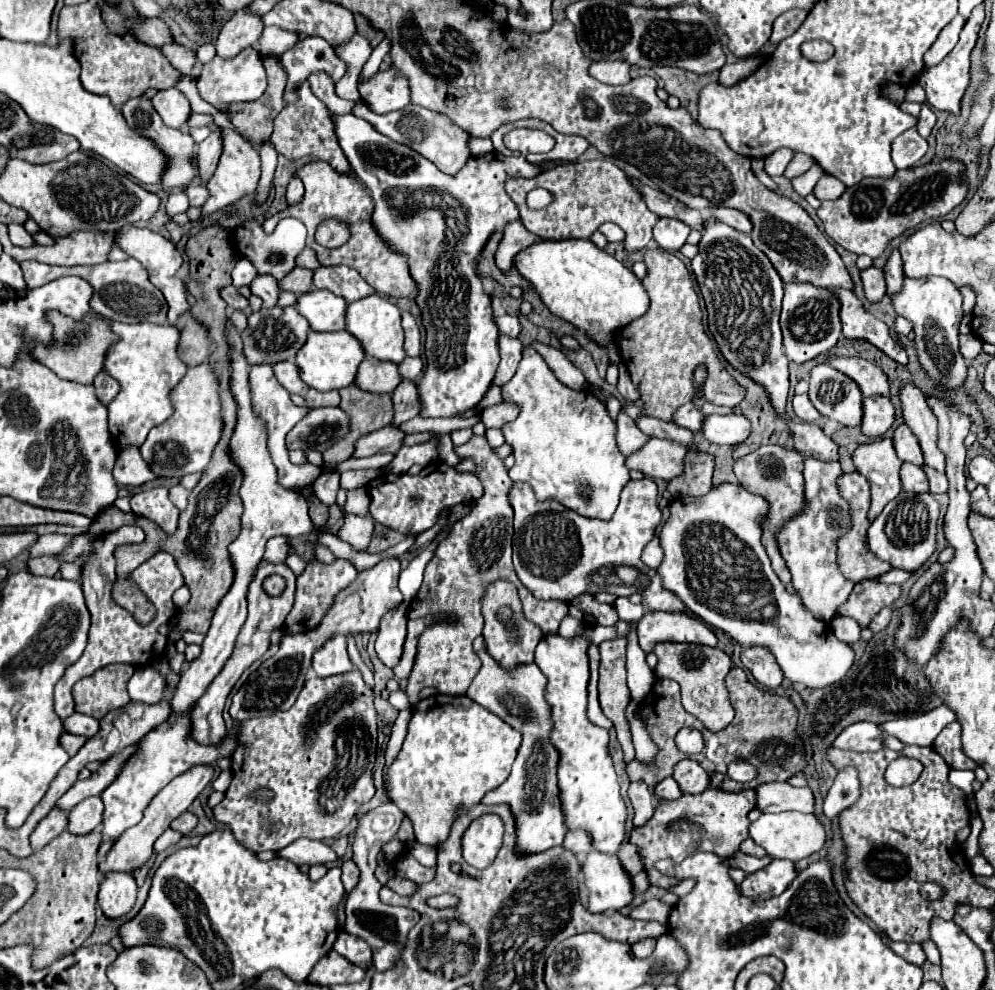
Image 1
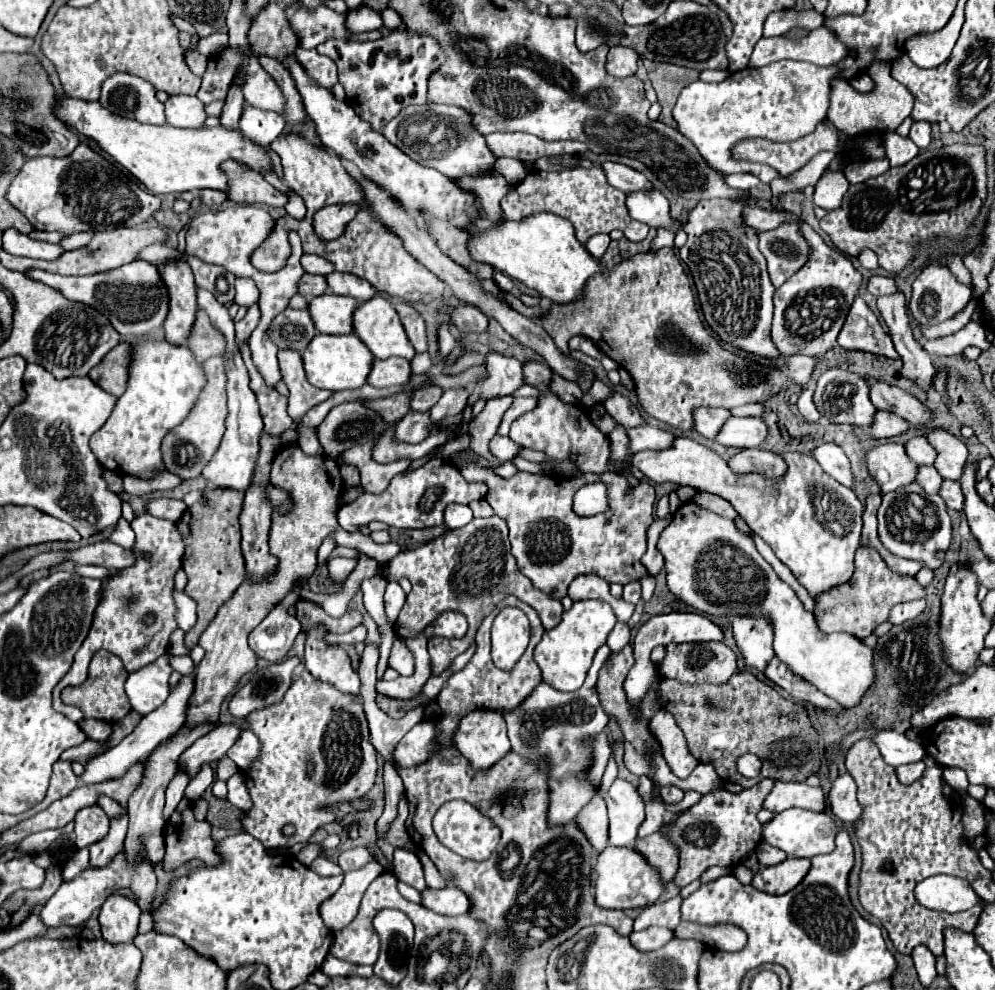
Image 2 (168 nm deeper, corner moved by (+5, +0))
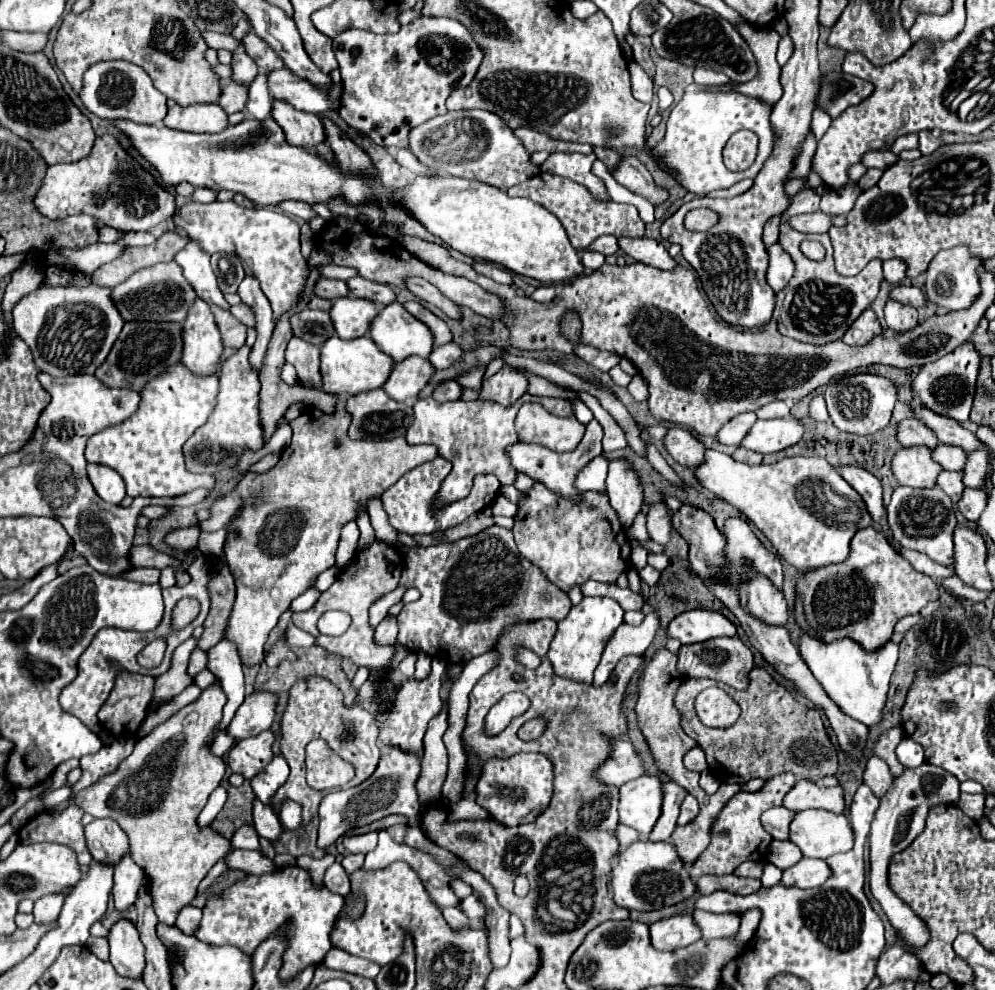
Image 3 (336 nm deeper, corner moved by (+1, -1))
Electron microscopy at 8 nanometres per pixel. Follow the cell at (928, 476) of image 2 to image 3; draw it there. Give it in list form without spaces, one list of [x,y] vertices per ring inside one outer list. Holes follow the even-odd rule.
[[[944,470],[940,476],[938,476],[938,486],[952,498],[952,502],[956,504],[960,498],[962,498],[962,492],[964,492],[964,484],[962,484],[962,472],[948,472]]]

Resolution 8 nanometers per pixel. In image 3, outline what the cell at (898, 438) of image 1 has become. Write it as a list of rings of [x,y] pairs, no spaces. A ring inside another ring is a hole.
[[[940,444],[936,450],[932,450],[932,458],[944,466],[944,470],[962,470],[966,466],[968,452],[958,446],[946,446]]]

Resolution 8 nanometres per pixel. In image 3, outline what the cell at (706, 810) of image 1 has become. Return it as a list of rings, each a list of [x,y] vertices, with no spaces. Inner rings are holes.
[[[780,774],[766,782],[766,786],[758,792],[740,792],[726,804],[722,814],[716,818],[712,826],[712,842],[702,852],[702,856],[692,864],[690,876],[700,878],[704,874],[732,874],[742,862],[746,860],[764,860],[768,846],[772,842],[772,836],[762,828],[760,816],[764,810],[772,806],[782,806],[782,800],[790,788],[794,788],[796,776],[794,774]]]

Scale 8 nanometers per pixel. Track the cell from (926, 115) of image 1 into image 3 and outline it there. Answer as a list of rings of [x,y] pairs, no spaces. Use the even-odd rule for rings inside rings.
[[[928,130],[926,132],[920,132],[920,146],[918,146],[918,150],[922,152],[922,156],[928,156],[928,154],[932,154],[934,150],[938,150],[940,148],[940,138],[934,138]]]

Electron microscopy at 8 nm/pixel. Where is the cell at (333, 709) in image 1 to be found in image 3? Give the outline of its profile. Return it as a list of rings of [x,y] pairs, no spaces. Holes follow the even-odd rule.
[[[308,678],[308,680],[300,680],[292,692],[290,692],[290,700],[288,700],[288,708],[282,716],[282,754],[290,766],[290,776],[286,780],[286,784],[276,792],[272,806],[278,808],[282,804],[284,798],[292,798],[296,802],[302,804],[304,810],[304,824],[312,820],[312,816],[316,816],[316,810],[320,806],[320,800],[326,796],[326,790],[312,790],[306,780],[304,780],[304,758],[306,758],[306,744],[314,738],[322,738],[330,744],[330,748],[334,748],[342,758],[350,760],[356,768],[356,776],[350,782],[350,786],[360,784],[362,780],[370,778],[374,768],[378,766],[380,760],[380,750],[378,750],[378,726],[374,716],[360,708],[360,706],[346,706],[342,702],[342,692],[330,684],[324,678]]]

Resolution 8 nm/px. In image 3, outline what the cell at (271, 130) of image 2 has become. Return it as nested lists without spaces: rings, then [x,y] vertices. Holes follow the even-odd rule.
[[[260,72],[254,78],[254,84],[250,84],[250,98],[246,104],[246,116],[248,118],[256,118],[256,120],[264,120],[272,110],[272,96],[268,94],[266,88],[266,72]]]

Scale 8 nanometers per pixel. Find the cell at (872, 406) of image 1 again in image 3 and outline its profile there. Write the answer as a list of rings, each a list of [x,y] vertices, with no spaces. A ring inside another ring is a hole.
[[[906,418],[898,426],[898,442],[906,448],[910,446],[926,446],[934,450],[938,446],[938,438],[934,438],[934,432],[920,422],[918,418]]]

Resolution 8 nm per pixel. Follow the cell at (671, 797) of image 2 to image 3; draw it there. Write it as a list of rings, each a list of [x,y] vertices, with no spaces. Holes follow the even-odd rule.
[[[690,794],[690,796],[686,796],[686,800],[682,802],[682,808],[680,808],[680,816],[678,816],[678,824],[680,826],[686,826],[686,824],[690,824],[696,816],[698,816],[698,812],[700,812],[700,806],[698,806],[698,800]]]

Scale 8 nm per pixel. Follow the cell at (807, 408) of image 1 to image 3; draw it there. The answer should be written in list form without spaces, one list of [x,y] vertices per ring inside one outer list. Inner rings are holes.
[[[824,396],[812,398],[810,404],[812,404],[812,406],[810,406],[810,418],[814,418],[814,420],[828,420],[828,410],[826,410]]]

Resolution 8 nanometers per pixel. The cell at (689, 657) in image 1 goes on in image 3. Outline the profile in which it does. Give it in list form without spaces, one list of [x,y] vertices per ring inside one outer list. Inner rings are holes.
[[[712,638],[700,644],[690,644],[690,646],[680,646],[678,652],[678,670],[686,674],[688,678],[712,678],[720,680],[736,690],[746,688],[748,684],[748,674],[754,668],[754,656],[752,650],[738,638]]]

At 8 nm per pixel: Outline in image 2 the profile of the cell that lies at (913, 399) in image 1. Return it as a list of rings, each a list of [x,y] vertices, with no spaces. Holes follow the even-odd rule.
[[[928,427],[924,437],[938,451],[938,459],[934,461],[936,471],[944,479],[954,479],[954,481],[960,479],[960,473],[962,473],[966,457],[968,457],[966,445],[960,439],[956,439],[952,433],[948,433],[946,429]]]

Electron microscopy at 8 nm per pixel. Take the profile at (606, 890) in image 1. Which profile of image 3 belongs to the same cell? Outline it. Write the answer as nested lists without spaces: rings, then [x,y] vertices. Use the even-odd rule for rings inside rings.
[[[638,840],[618,854],[618,864],[612,870],[614,902],[628,910],[660,910],[674,906],[696,894],[696,882],[690,878],[686,864],[682,864],[674,844]]]

